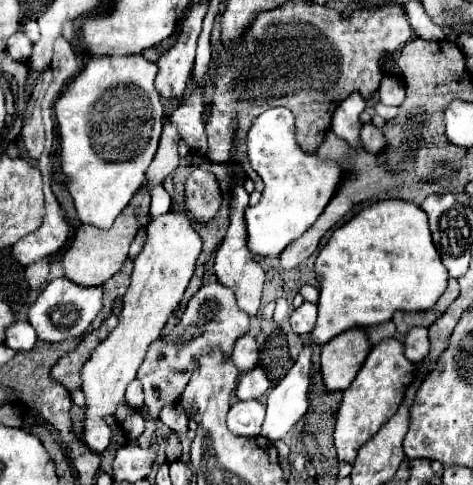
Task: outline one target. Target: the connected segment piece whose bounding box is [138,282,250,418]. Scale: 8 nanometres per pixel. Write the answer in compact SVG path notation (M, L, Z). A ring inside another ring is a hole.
M212 282L204 284L188 302L180 324L168 334L168 338L158 338L150 344L148 354L138 368L138 380L144 386L144 412L150 418L158 418L164 406L178 404L180 392L186 388L190 374L198 366L198 358L208 354L214 346L220 346L224 354L232 354L234 342L244 336L250 328L250 316L238 308L232 290Z

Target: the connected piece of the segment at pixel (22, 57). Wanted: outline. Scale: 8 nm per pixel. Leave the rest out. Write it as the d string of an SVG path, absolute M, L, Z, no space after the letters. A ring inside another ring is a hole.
M16 32L10 40L8 40L8 54L20 62L20 64L26 64L30 54L32 54L32 42L22 34L22 32Z

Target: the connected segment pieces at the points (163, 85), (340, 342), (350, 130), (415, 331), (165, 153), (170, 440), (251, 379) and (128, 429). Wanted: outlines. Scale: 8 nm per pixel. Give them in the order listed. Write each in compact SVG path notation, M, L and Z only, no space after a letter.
M196 2L190 6L186 18L182 20L182 28L176 44L162 54L158 60L158 76L156 90L164 98L180 98L186 90L188 78L194 68L194 54L198 36L202 32L202 20L206 16L208 2Z
M352 328L340 336L334 336L330 342L322 346L322 378L328 390L346 390L346 386L356 378L360 366L370 354L372 344L366 336L364 328Z
M350 94L344 102L340 102L331 121L331 127L335 127L335 131L338 131L338 138L342 138L348 146L352 146L356 150L362 148L360 114L364 108L366 108L364 98L360 94Z
M412 328L412 330L406 334L404 350L406 350L406 356L410 358L410 362L420 364L420 362L428 356L428 352L430 352L428 330L426 330L426 328Z
M170 118L164 122L164 130L162 130L162 138L160 138L160 146L156 150L156 156L148 168L148 184L146 188L154 188L156 184L162 184L164 178L176 170L178 166L178 142L180 142L180 134L178 130L170 124Z
M174 432L166 438L166 456L168 456L168 462L176 462L182 456L182 446Z
M260 366L252 368L250 372L244 372L238 380L238 388L236 388L236 396L238 400L252 400L252 398L262 398L270 388L270 380L264 374L264 370Z
M140 412L132 414L124 424L122 424L124 432L128 434L128 438L138 438L145 429L145 418Z

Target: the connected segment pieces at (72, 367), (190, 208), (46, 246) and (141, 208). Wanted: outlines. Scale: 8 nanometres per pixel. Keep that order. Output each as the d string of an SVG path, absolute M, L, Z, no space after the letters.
M110 314L102 326L90 334L86 334L82 338L82 342L78 344L78 348L74 348L70 354L62 356L58 360L58 364L50 370L52 378L56 382L60 382L68 392L72 390L80 390L80 370L82 370L82 364L88 360L88 354L92 354L92 350L100 344L100 340L104 340L108 336L108 332L116 326L118 318L114 314Z
M212 172L190 174L186 180L186 212L194 220L208 222L222 205L224 194Z
M50 180L44 182L44 196L46 196L46 216L42 226L14 244L14 258L22 266L30 266L42 258L58 254L68 242L70 228L66 224L64 210L60 208L56 196L52 194Z
M140 188L134 198L128 202L128 206L122 210L122 214L116 218L114 226L110 230L100 230L94 226L80 226L72 246L66 250L64 258L62 258L62 266L64 266L64 274L72 280L78 282L80 286L100 286L104 284L108 278L112 278L122 264L128 258L128 248L136 236L136 232L142 226L150 224L150 192Z

